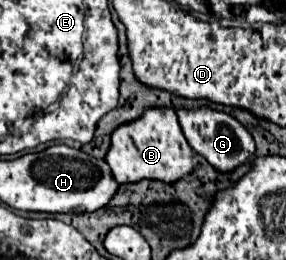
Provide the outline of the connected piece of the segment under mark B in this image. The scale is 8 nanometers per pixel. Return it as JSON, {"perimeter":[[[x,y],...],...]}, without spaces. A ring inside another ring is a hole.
{"perimeter":[[[150,106],[146,108],[136,120],[132,122],[124,122],[118,128],[112,130],[110,134],[110,150],[104,156],[106,164],[112,170],[112,176],[116,182],[124,184],[124,182],[138,182],[142,178],[154,178],[154,180],[164,180],[164,182],[174,182],[178,178],[182,178],[184,174],[188,174],[192,170],[192,148],[186,142],[176,112],[172,108],[160,108],[160,106]]]}

